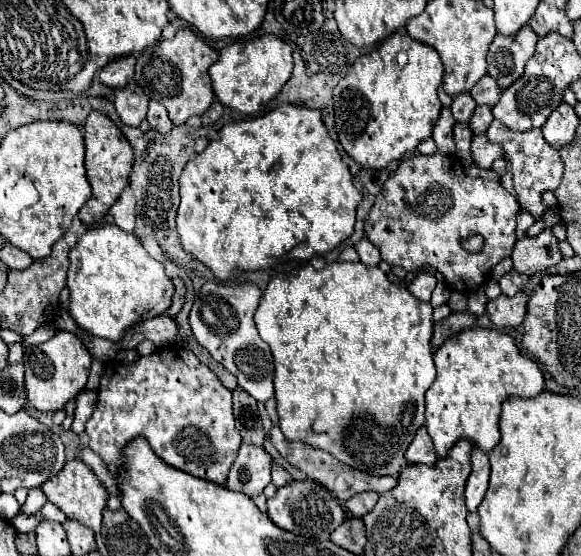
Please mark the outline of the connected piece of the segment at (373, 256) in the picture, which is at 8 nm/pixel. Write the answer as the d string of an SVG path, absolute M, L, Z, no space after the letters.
M366 237L364 239L360 239L358 243L356 243L356 251L358 251L358 255L360 255L360 261L364 263L364 265L378 265L380 263L380 251L378 251L378 247L376 245L372 245Z

